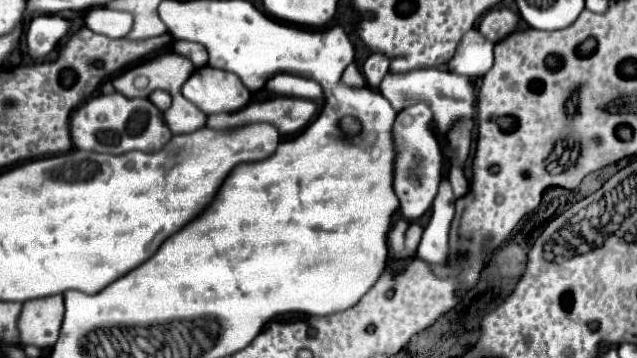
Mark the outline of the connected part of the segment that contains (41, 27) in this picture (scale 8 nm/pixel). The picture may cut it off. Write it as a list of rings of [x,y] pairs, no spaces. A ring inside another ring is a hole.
[[[36,16],[26,30],[28,52],[32,58],[44,58],[56,42],[68,32],[70,24],[58,16]]]

